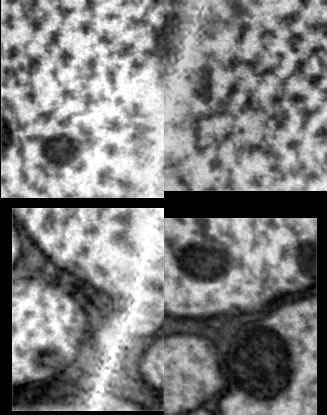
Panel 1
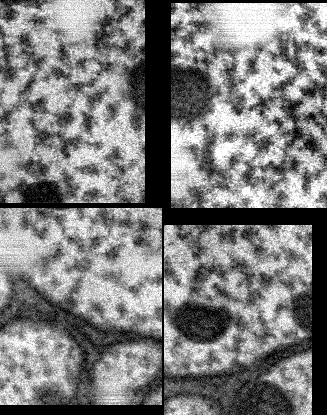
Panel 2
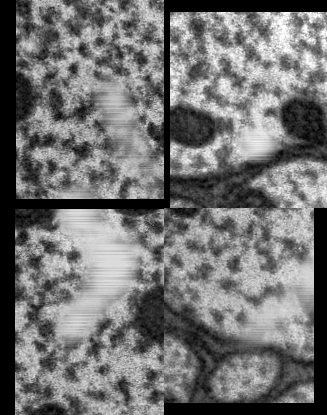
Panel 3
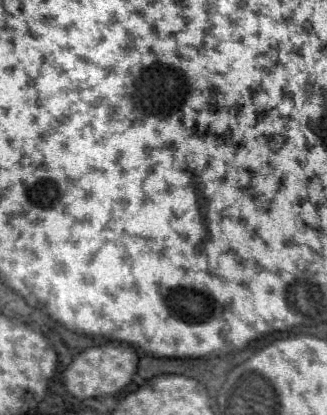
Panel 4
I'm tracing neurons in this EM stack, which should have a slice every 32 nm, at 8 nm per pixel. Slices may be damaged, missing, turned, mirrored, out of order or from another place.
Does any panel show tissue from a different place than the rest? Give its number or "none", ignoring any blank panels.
none

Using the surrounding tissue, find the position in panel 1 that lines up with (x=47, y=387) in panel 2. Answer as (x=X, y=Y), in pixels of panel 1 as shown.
(x=47, y=349)

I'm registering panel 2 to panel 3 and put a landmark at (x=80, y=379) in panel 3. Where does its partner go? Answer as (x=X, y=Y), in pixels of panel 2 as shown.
(x=73, y=155)

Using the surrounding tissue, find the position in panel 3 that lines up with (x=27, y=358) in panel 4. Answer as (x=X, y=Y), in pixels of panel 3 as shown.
(x=170, y=365)

